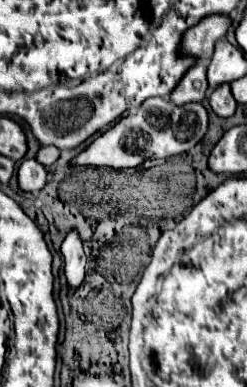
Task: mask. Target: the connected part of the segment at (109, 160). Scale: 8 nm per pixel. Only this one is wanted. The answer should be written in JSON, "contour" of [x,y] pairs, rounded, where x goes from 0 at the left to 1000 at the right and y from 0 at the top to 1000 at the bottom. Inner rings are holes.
{"contour":[[[676,251],[595,256],[538,302],[482,307],[457,328],[409,344],[344,390],[287,411],[287,426],[377,426],[506,437],[555,432],[587,411],[668,411],[789,380],[838,339],[838,287],[814,266],[700,271]]]}

